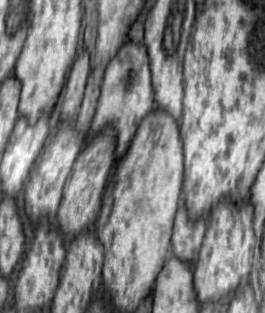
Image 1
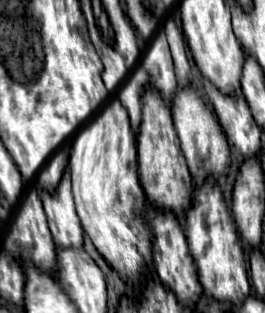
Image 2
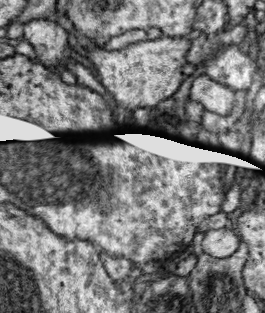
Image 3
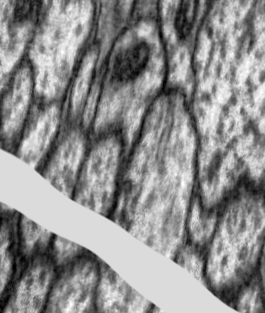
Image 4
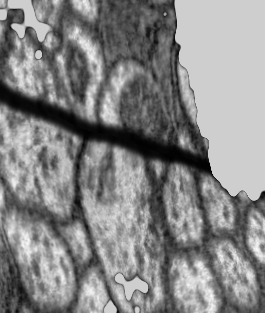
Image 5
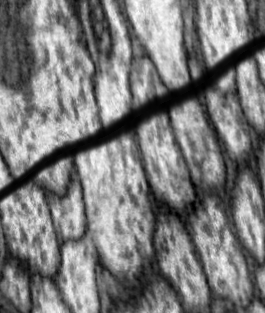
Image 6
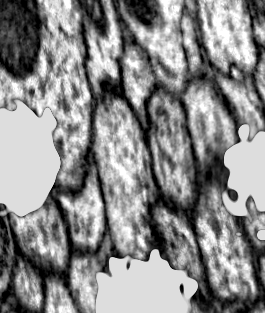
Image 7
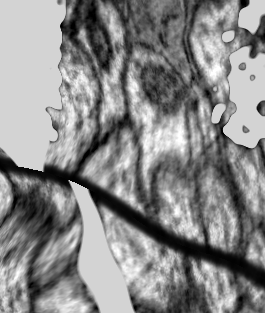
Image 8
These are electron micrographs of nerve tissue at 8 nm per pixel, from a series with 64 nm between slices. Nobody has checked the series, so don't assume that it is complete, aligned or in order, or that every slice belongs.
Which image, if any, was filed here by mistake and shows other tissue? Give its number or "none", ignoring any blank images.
3

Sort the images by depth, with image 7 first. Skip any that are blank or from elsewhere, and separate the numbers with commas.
7, 2, 6, 1, 4, 8, 5

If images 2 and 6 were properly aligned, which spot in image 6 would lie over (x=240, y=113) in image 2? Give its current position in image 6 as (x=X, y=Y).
(x=231, y=102)

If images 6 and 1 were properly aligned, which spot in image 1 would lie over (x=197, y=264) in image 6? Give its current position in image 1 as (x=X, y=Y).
(x=63, y=272)

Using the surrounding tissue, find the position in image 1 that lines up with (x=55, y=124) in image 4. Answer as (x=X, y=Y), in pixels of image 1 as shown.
(x=41, y=147)

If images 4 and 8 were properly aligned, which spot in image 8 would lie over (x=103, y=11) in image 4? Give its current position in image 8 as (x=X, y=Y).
(x=182, y=39)

